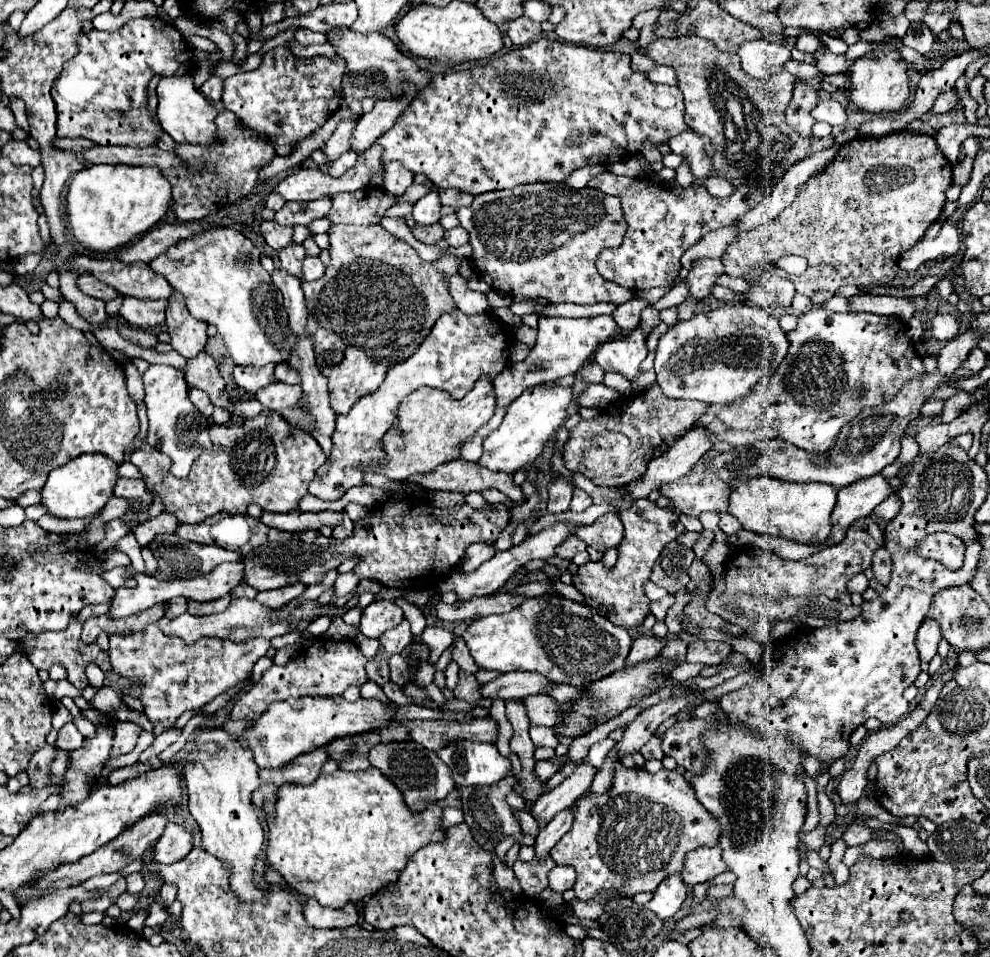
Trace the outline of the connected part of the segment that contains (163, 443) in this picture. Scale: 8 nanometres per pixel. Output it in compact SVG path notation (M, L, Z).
M152 364L142 376L146 398L144 404L148 408L148 442L160 452L172 458L172 474L178 478L188 476L192 462L200 454L202 448L210 450L212 442L208 438L206 418L192 406L188 400L188 386L184 374L172 366Z

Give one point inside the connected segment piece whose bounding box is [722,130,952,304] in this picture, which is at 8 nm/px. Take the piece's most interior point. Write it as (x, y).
(899, 181)

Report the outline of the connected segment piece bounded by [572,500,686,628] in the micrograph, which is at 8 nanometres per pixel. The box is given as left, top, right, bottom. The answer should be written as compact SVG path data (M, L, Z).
M636 500L630 510L620 514L620 520L624 524L624 540L620 546L618 564L608 568L602 562L588 562L578 568L572 584L586 600L596 602L614 626L634 628L640 626L644 618L650 614L650 600L644 594L644 584L650 580L654 562L658 560L664 544L677 539L686 529L680 524L676 514L656 506L650 500Z

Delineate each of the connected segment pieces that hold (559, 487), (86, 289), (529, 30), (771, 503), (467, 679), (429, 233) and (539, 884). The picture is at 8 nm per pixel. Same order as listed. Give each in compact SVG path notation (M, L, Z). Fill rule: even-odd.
M560 478L558 482L548 486L548 512L550 514L568 512L570 500L572 500L572 486L568 484L568 480Z
M80 276L78 278L78 286L80 286L80 290L84 294L90 294L90 296L100 298L104 302L110 302L112 298L116 298L116 290L112 286L104 284L104 282L100 282L100 280L92 278L92 276Z
M520 16L520 18L512 20L510 26L508 26L508 36L512 38L514 46L526 46L526 44L530 44L536 36L540 36L540 32L542 32L540 24L528 20L526 16Z
M770 476L750 478L740 482L730 494L728 512L740 520L744 530L766 534L766 536L780 536L800 544L824 542L832 530L830 514L836 504L836 488L832 484L822 482L782 482Z
M460 670L460 680L458 680L458 686L454 690L454 696L458 700L464 700L464 702L480 702L482 700L480 684L476 682L476 678L472 674Z
M416 224L412 234L424 244L436 244L444 236L444 230L442 230L440 224L430 224L430 226L418 226Z
M552 858L546 860L530 860L526 864L516 862L514 864L514 874L520 880L520 886L524 890L526 896L538 896L546 886L548 886L548 872L556 866L556 862ZM536 864L536 866L534 866Z

